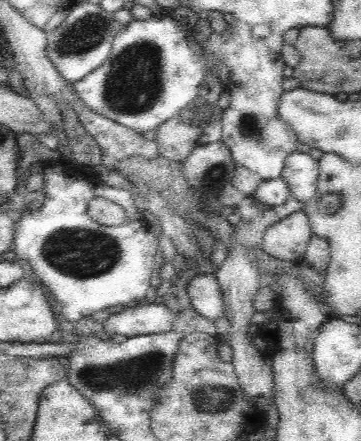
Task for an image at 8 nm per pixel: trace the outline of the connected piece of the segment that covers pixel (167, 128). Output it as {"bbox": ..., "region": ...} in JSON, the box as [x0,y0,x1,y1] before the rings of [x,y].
{"bbox":[155,116,203,163],"region":[[[172,116],[157,128],[155,140],[159,146],[158,156],[181,163],[196,148],[203,129],[192,122],[184,122],[180,116]]]}

